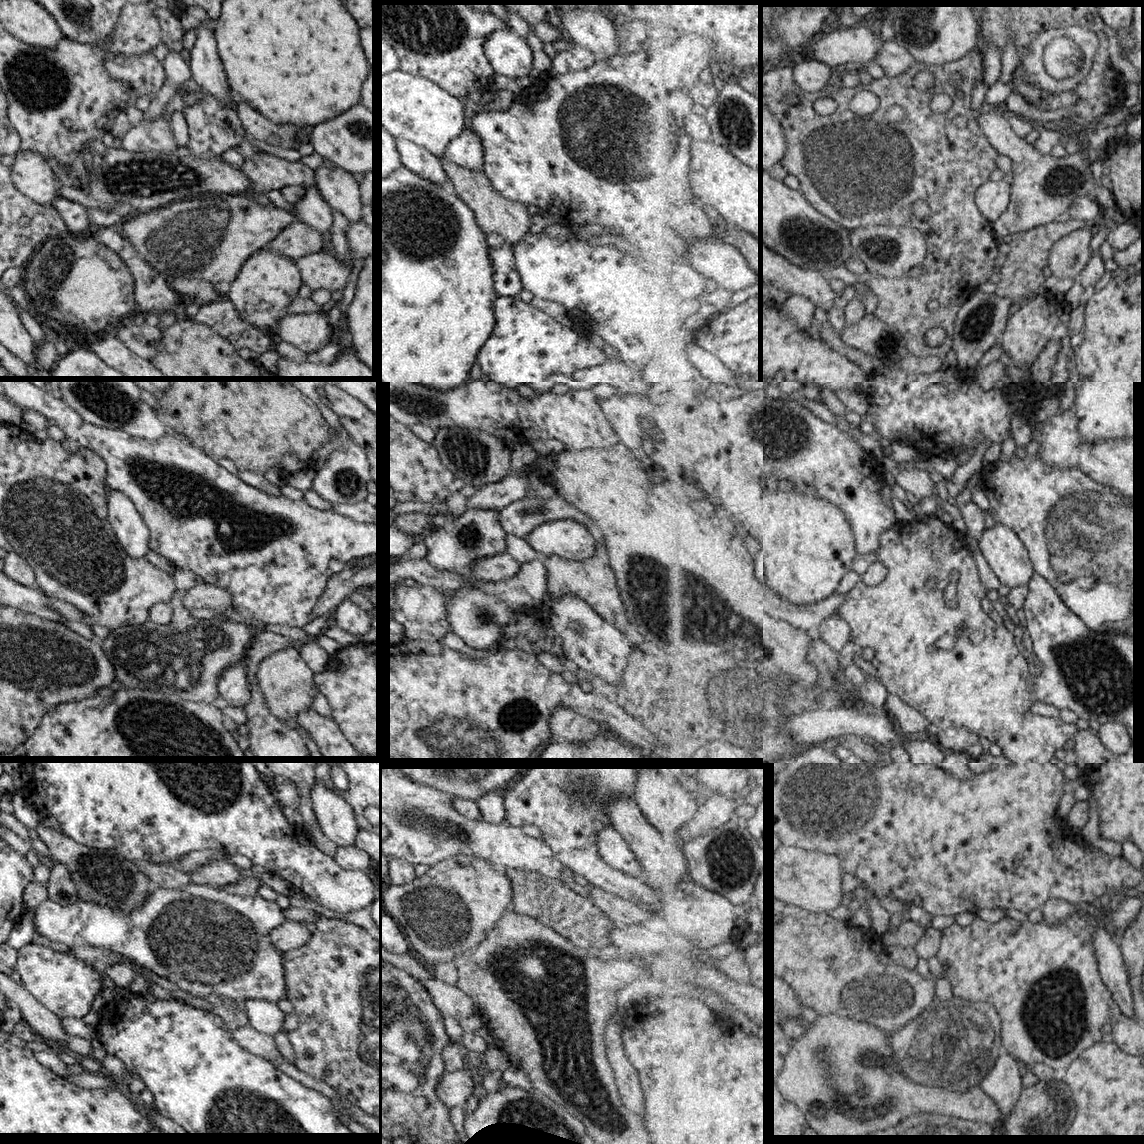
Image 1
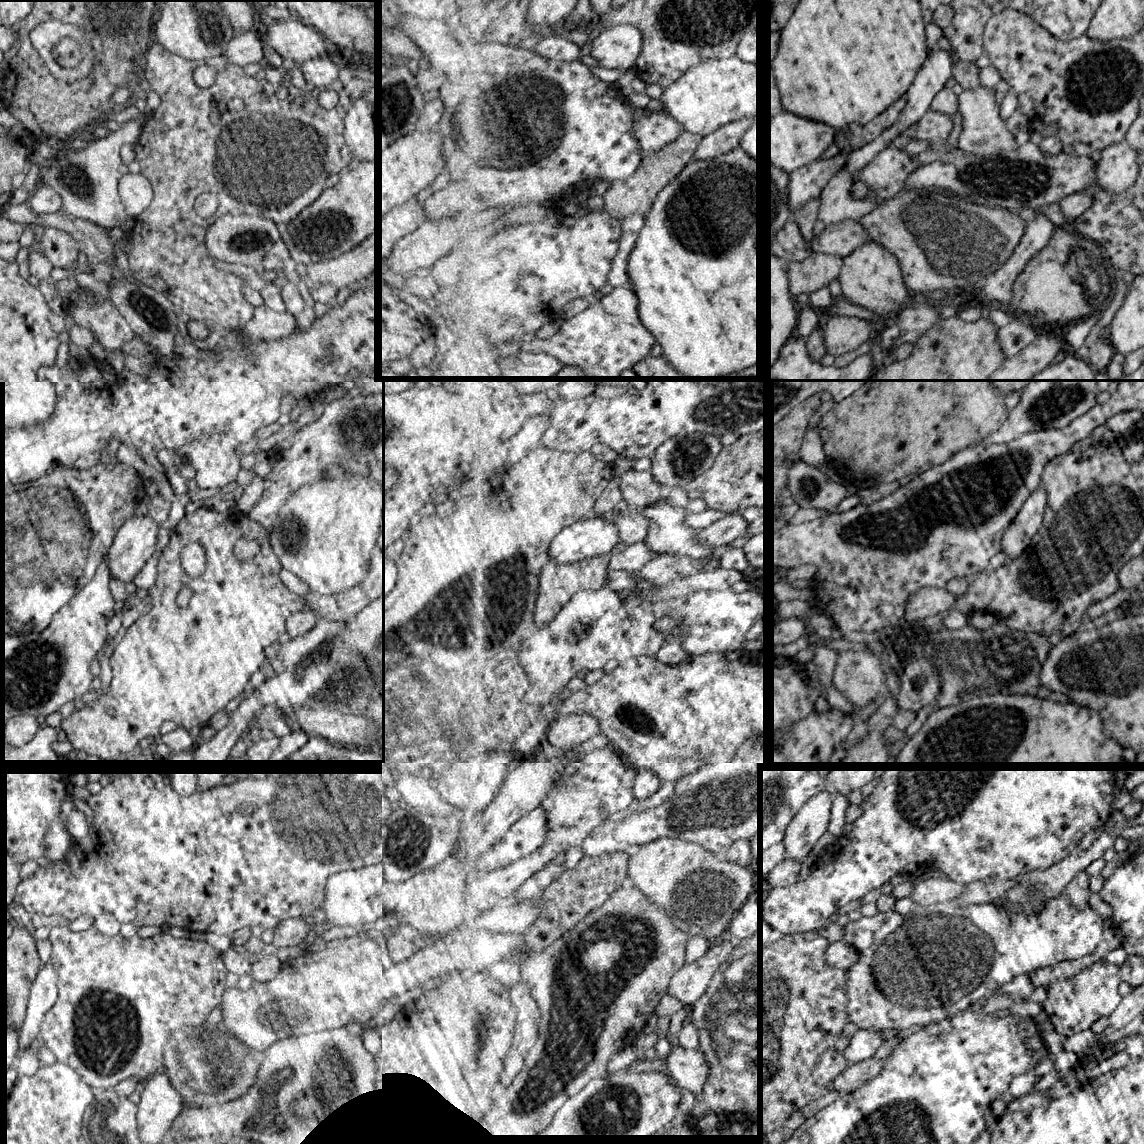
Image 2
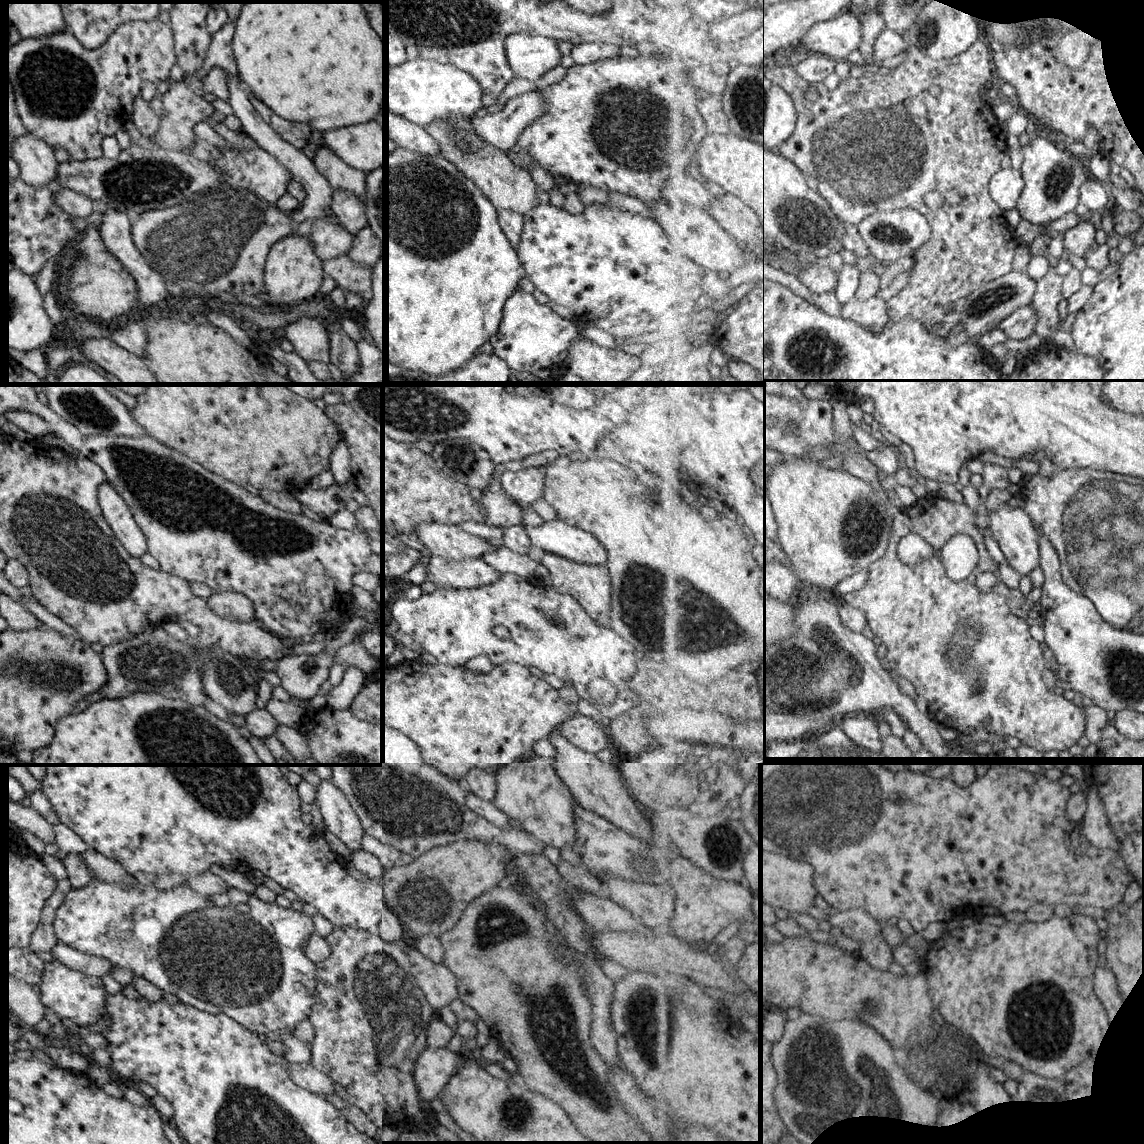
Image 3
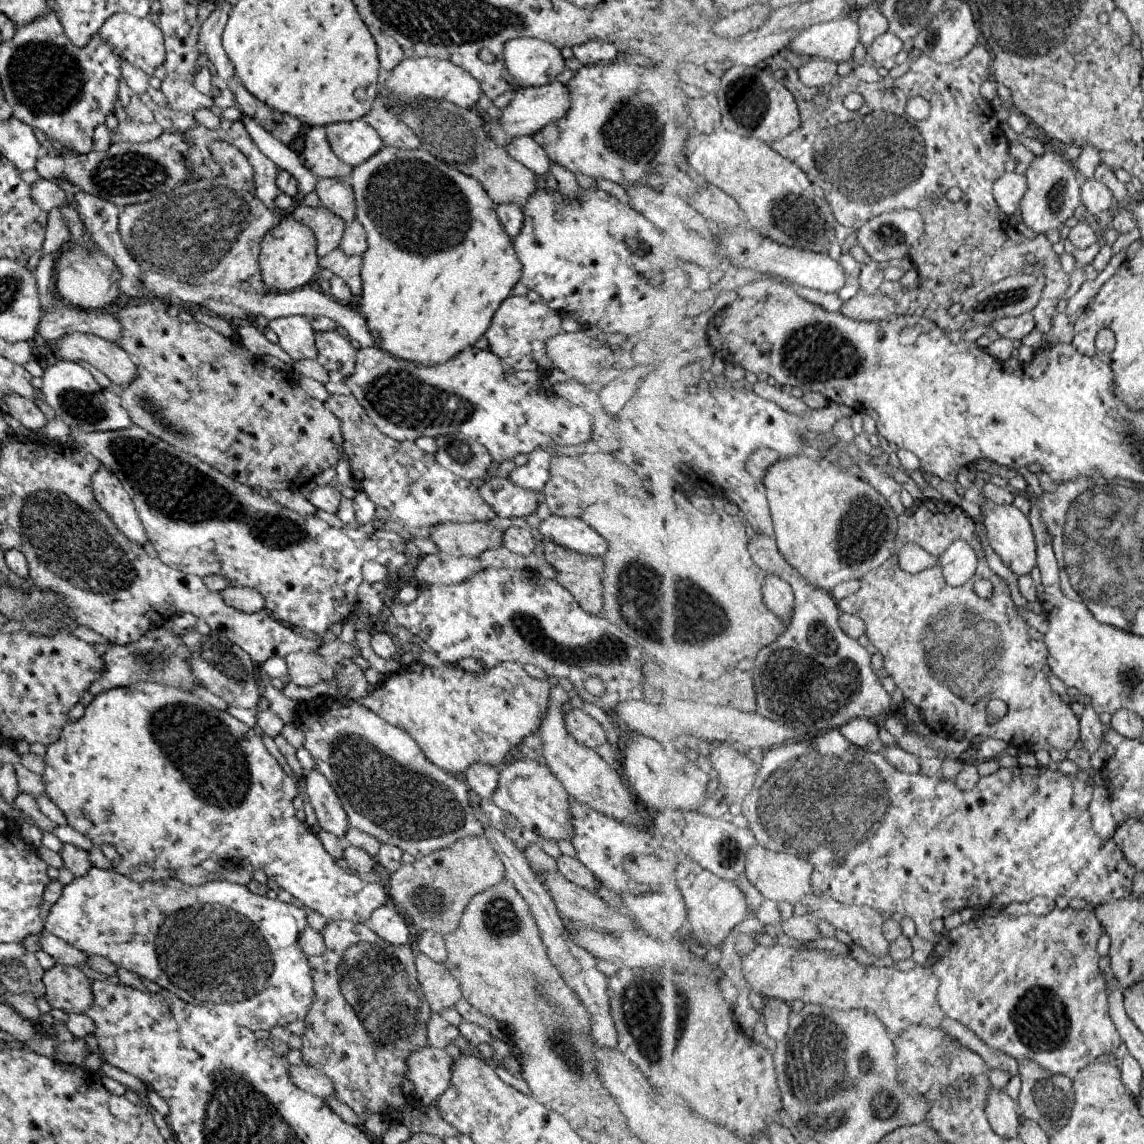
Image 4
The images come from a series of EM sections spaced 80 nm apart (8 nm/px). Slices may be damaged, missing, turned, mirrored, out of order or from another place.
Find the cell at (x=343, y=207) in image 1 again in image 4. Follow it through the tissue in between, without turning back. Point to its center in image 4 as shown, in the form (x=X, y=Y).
(x=318, y=158)

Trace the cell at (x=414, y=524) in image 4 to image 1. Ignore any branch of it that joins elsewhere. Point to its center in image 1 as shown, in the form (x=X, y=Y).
(x=413, y=469)

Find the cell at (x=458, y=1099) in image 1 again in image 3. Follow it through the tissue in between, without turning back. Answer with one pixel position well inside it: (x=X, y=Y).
(x=433, y=1067)

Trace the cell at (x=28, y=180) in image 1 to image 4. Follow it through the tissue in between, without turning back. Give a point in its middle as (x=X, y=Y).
(x=11, y=138)

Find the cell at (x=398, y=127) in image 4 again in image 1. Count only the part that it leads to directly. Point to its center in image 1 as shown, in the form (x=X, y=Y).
(x=416, y=160)

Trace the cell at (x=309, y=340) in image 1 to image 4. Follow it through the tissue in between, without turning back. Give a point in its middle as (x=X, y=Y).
(x=295, y=336)

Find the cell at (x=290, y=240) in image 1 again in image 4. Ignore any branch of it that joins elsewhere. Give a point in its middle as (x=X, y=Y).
(x=328, y=228)

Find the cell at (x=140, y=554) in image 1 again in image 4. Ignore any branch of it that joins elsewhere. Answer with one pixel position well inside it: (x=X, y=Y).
(x=108, y=492)

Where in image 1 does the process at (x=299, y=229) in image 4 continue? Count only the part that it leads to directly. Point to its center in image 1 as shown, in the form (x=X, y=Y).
(x=267, y=283)

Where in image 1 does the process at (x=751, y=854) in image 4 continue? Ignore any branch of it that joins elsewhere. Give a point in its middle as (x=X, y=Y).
(x=812, y=879)

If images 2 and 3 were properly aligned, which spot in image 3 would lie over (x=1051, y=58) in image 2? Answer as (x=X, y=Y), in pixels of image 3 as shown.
(x=109, y=64)

